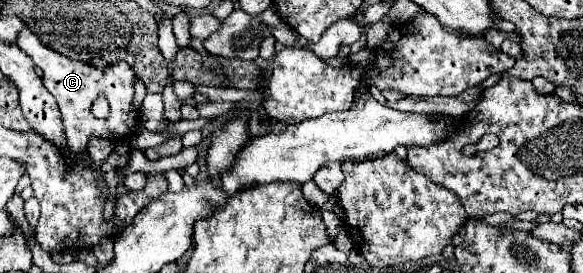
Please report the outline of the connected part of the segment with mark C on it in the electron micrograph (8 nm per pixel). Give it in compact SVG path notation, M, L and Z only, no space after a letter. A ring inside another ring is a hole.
M30 28L22 30L22 36L18 36L18 46L34 60L36 66L40 66L44 70L42 82L44 82L46 90L58 102L58 108L62 112L64 130L66 130L68 148L80 166L88 168L88 164L90 164L86 148L92 138L130 142L138 134L136 130L138 130L138 122L140 122L140 112L134 106L134 84L138 78L136 78L134 68L130 68L130 64L114 62L114 64L108 64L104 70L100 70L100 68L94 68L84 62L74 62L74 60L50 50L48 46L40 44L38 36L34 32L30 32ZM98 96L106 96L106 100L110 102L110 114L106 120L98 120L92 114L92 102Z

